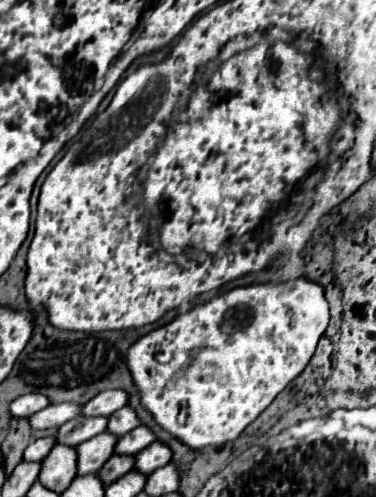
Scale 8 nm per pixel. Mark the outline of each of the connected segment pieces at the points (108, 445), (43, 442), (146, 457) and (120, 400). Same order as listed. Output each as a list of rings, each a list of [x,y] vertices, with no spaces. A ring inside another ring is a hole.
[[[99,433],[87,441],[83,441],[83,445],[77,445],[77,477],[79,475],[89,475],[89,473],[97,473],[101,469],[101,465],[113,455],[113,447],[117,443],[117,437],[111,433]]]
[[[45,437],[45,439],[37,439],[33,441],[27,449],[25,449],[25,455],[23,455],[23,461],[43,461],[45,455],[53,449],[55,437]]]
[[[159,441],[151,443],[147,449],[143,449],[141,453],[135,455],[135,467],[133,471],[143,473],[145,477],[149,477],[155,469],[167,465],[171,461],[171,449]]]
[[[117,389],[103,391],[103,393],[99,393],[97,397],[93,397],[89,403],[85,403],[81,407],[81,415],[87,415],[87,417],[91,417],[91,415],[93,417],[97,417],[97,415],[109,417],[117,409],[125,407],[125,403],[127,403],[127,393],[125,391],[117,391]]]

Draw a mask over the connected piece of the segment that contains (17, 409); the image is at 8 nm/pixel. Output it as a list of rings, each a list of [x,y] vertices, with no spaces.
[[[29,393],[29,395],[21,395],[19,399],[11,401],[9,405],[9,413],[13,417],[31,417],[33,413],[41,411],[43,407],[47,407],[49,401],[45,395],[39,395],[39,393]]]

